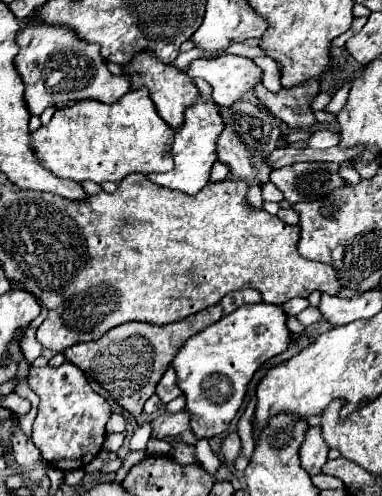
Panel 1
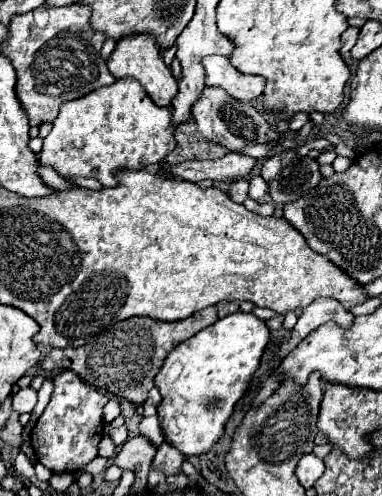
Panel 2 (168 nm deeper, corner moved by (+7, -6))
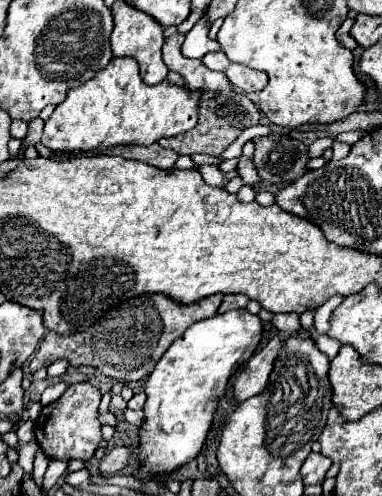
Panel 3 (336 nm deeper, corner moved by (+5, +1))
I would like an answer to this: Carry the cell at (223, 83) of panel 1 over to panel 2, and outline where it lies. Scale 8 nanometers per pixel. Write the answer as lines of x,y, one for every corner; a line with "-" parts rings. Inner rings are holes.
207,56
203,62
205,74
211,86
225,88
233,98
241,102
251,102
263,94
265,80
261,76
249,76
237,72
227,56

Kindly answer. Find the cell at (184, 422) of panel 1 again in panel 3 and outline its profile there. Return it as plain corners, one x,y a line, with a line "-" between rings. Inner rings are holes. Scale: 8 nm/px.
113,447
103,459
101,459
101,467
99,471
105,475
105,473
119,473
127,467
129,463
129,457
131,457
131,451
127,447

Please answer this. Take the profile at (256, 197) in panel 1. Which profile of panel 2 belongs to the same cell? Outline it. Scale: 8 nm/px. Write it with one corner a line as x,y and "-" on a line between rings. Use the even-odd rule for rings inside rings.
237,179
231,183
228,194
230,198
239,204
242,204
248,197
249,182
244,179

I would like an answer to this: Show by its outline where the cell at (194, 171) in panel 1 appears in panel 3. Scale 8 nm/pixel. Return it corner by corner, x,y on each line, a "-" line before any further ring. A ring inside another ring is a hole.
207,13
193,25
193,29
185,35
181,53
185,57
203,57
209,51
219,51
219,43
209,39
209,21

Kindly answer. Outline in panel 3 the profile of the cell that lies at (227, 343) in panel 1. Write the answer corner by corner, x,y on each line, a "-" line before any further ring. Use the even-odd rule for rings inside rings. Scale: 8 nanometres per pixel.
235,309
191,325
171,343
145,381
147,403
143,407
145,427
141,431
139,479
173,471
189,463
201,451
231,375
251,359
259,341
261,319
247,309

